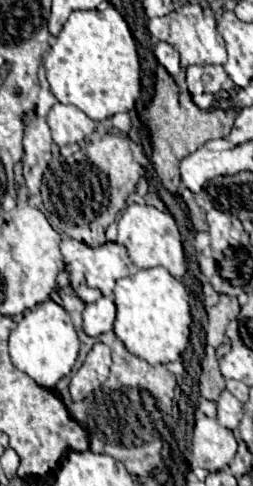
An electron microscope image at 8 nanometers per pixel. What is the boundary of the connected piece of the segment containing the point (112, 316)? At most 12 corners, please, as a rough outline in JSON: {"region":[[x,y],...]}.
{"region":[[110,298],[84,310],[84,332],[98,338],[114,328],[116,306]]}

